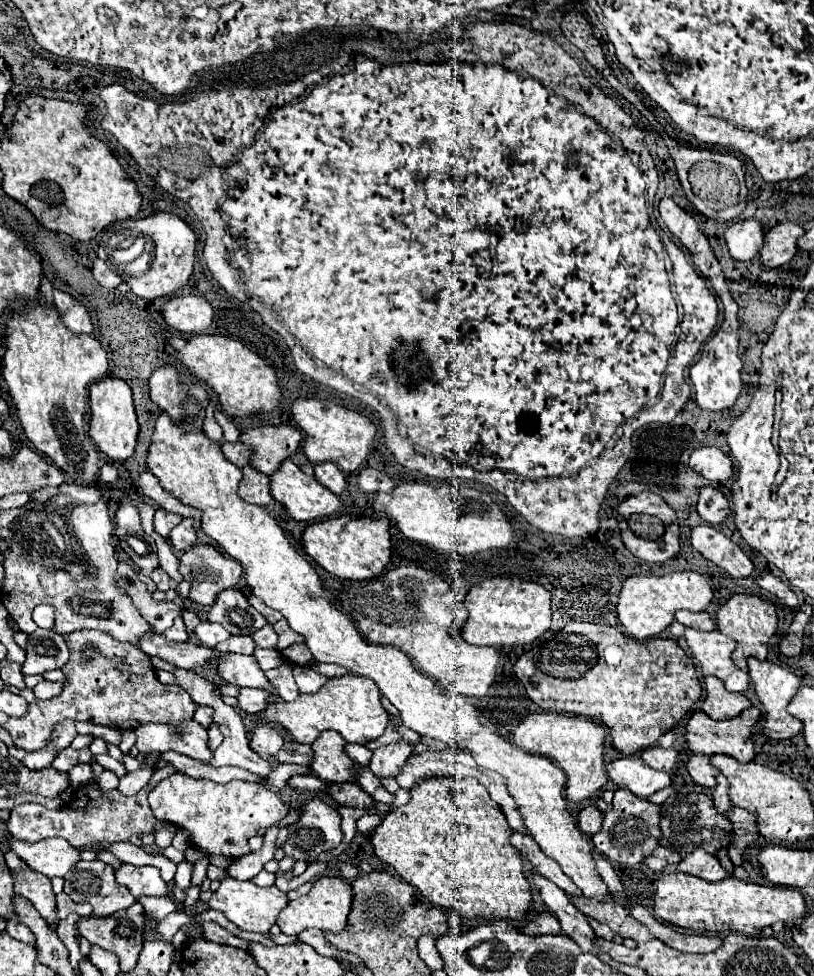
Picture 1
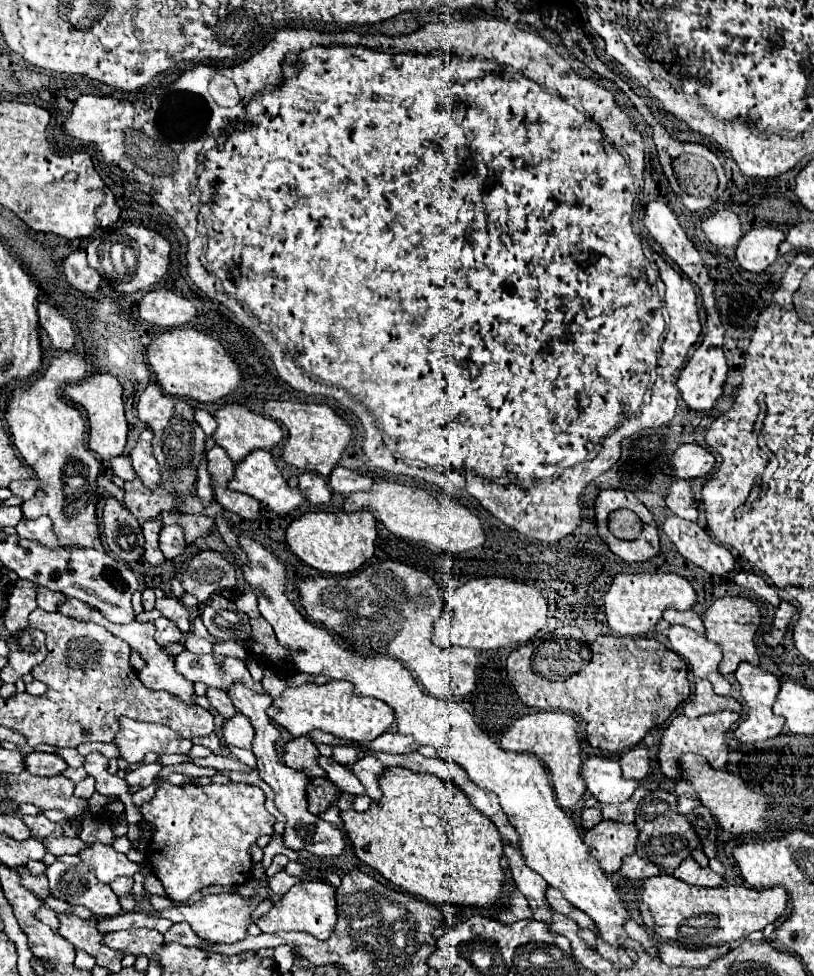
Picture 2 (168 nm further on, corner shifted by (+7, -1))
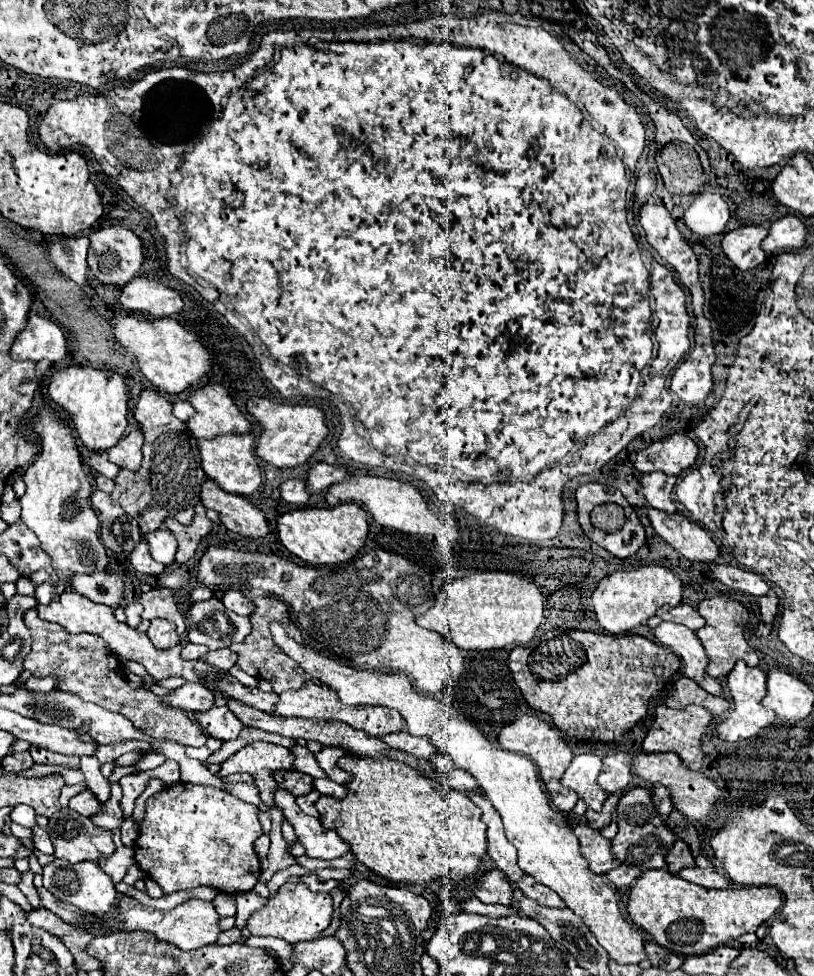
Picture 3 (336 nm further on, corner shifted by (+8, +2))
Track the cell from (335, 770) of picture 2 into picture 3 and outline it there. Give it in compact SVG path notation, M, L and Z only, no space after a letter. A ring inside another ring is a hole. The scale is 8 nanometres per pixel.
M293 745L291 747L291 755L295 757L295 771L301 771L301 773L311 775L311 777L325 777L325 773L321 771L319 763L315 761L315 755L307 747Z

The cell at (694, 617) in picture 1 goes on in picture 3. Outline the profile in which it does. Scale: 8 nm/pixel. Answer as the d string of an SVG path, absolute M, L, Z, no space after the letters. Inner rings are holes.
M681 603L677 607L669 607L669 605L663 605L657 609L655 613L657 617L661 617L661 621L673 621L673 623L681 623L685 627L689 627L691 631L697 631L705 625L703 617L687 603Z

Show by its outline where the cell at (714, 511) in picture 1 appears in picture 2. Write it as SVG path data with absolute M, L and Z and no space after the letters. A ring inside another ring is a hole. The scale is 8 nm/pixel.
M678 480L676 484L672 484L668 488L666 504L678 518L684 518L684 520L690 520L690 522L698 520L700 510L698 510L698 502L692 494L692 486L690 486L688 480Z

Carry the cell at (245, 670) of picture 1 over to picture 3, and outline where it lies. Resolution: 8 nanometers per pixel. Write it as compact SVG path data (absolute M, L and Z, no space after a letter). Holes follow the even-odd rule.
M277 789L275 791L275 805L283 811L283 815L293 825L297 841L305 847L307 857L337 859L349 851L349 845L335 831L325 829L323 825L319 825L319 821L315 817L305 815L299 809L299 805L295 803L295 797L291 793Z

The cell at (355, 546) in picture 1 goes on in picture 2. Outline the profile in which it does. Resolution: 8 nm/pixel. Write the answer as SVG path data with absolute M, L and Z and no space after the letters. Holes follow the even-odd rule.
M368 510L352 514L308 512L296 518L286 530L288 548L308 566L324 574L352 574L358 568L362 568L374 556L376 536L376 518Z

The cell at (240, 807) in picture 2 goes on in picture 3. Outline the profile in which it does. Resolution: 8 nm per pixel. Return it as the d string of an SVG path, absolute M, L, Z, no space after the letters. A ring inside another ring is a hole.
M175 783L167 785L163 791L151 795L145 803L145 817L135 839L135 861L137 865L163 889L165 895L193 889L193 887L213 887L221 893L245 893L255 887L261 875L261 863L253 849L257 837L263 835L261 823L257 819L257 807L239 801L231 793L215 787Z

